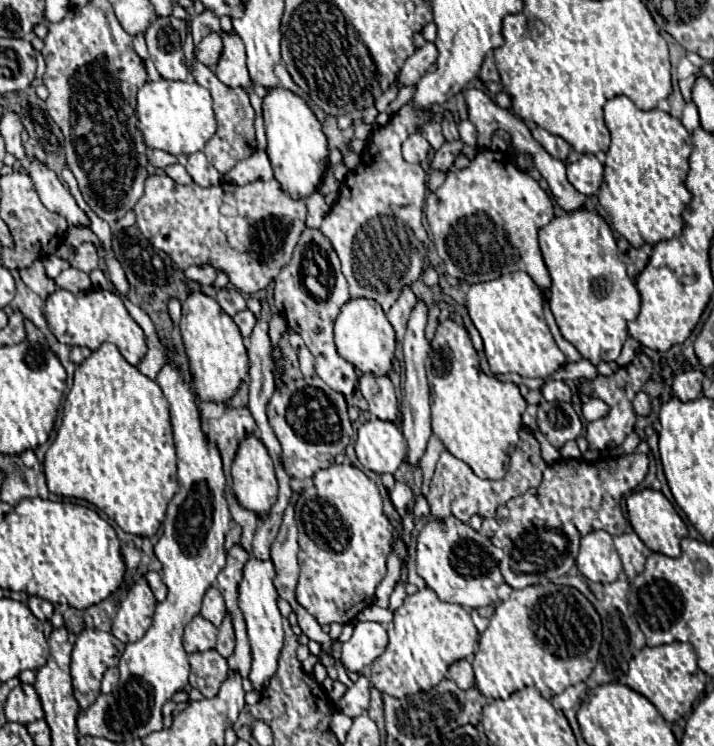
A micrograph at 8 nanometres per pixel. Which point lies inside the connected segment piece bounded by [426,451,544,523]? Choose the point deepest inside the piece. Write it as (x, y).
(455, 490)

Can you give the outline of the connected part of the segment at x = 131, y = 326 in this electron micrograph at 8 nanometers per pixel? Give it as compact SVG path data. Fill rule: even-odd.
M60 289L46 299L44 315L46 315L46 321L48 321L50 329L54 331L56 339L68 347L88 347L90 351L96 351L102 343L108 341L120 349L120 353L124 355L124 359L130 365L138 365L148 351L144 331L130 317L122 299L112 291L92 289L88 293L74 295L70 291Z

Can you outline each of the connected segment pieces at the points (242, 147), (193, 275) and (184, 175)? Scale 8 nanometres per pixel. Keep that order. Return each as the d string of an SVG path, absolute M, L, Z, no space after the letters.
M196 57L192 59L192 77L198 85L206 87L212 95L214 101L214 115L218 121L218 129L214 133L214 137L206 143L204 147L204 155L208 157L208 161L220 171L226 173L228 169L232 169L232 165L236 165L236 161L250 157L256 151L256 135L254 135L254 109L250 105L248 93L244 89L232 89L226 87L224 83L218 81L218 77L206 67L202 65Z
M192 265L192 267L188 267L188 269L184 271L184 275L186 275L188 281L196 281L196 283L200 283L202 287L208 287L208 285L214 283L218 271L212 269L210 265L204 265L204 267L196 267L196 265Z
M180 163L170 165L170 167L166 169L166 175L172 177L172 179L174 179L176 183L180 183L180 185L190 185L190 183L192 183L192 177L188 175L188 171L186 171Z

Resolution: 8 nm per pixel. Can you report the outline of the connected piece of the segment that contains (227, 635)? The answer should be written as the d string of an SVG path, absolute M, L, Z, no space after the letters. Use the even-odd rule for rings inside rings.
M230 615L222 621L220 629L218 629L218 643L216 643L216 651L228 659L234 653L234 629L232 629L232 621Z

